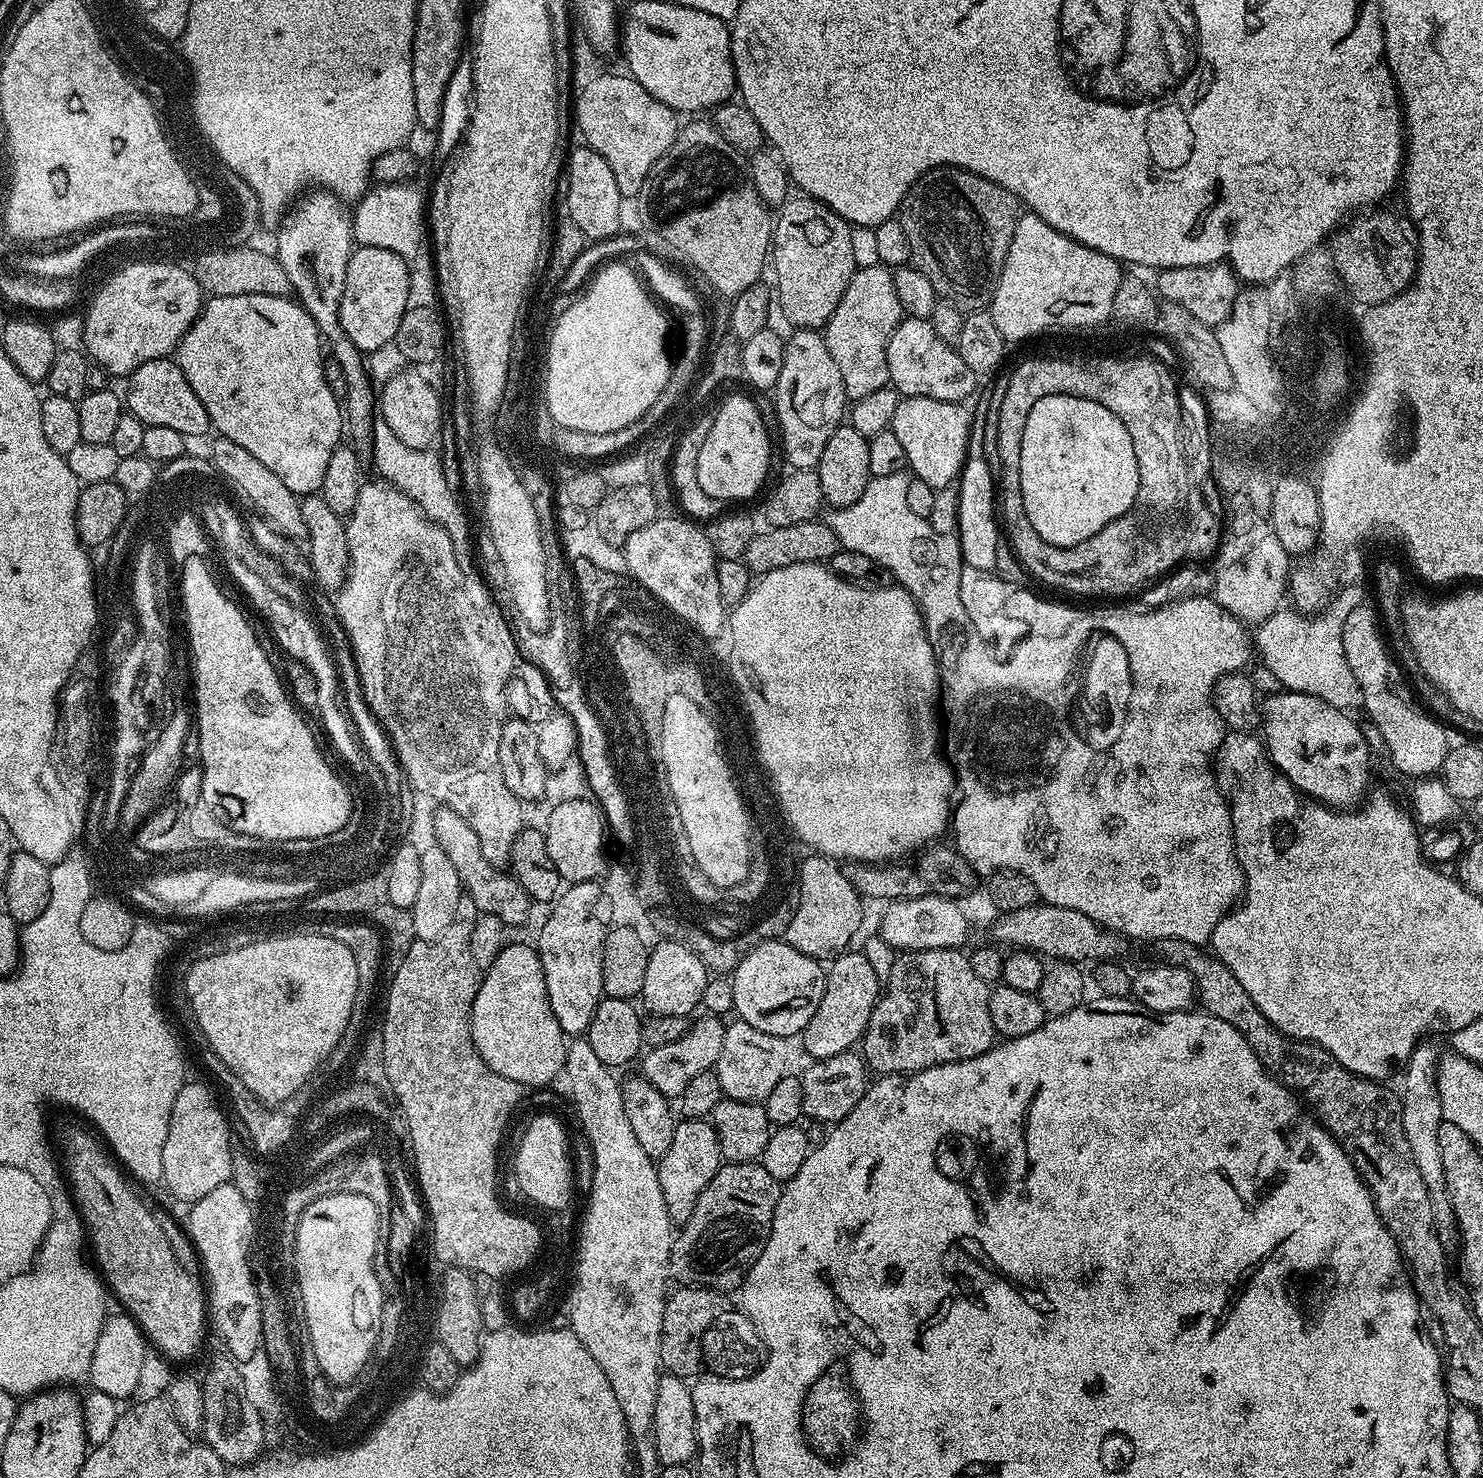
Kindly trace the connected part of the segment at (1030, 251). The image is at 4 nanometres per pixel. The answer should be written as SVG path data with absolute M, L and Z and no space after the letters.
M1031 214L1021 215L1014 226L1014 238L1010 242L1010 250L1006 254L1006 262L1002 266L1002 274L996 283L992 295L990 311L994 326L998 326L998 334L1002 334L1005 342L1012 340L1028 340L1031 336L1043 337L1043 331L1052 324L1090 324L1100 322L1101 316L1111 312L1111 302L1118 290L1118 282L1122 275L1119 260L1110 258L1077 240L1071 240L1066 234L1054 230L1042 218Z

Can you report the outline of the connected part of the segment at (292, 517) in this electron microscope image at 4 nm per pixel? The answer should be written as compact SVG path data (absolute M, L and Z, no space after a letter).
M216 438L216 441L213 442L212 460L216 463L221 478L242 499L249 500L254 506L252 508L263 515L278 531L295 538L305 535L300 500L292 493L290 486L286 486L286 482L282 482L282 478L278 478L278 474L274 470L270 470L270 466L262 466L262 462L258 462L258 458L254 458L254 454L250 454L250 450L238 446L238 442L230 442L223 438Z

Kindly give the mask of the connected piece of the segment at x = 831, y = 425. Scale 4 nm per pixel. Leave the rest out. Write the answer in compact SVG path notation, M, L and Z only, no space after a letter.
M796 330L787 337L782 358L782 374L778 374L778 382L774 389L776 395L776 420L780 423L780 436L784 439L784 456L792 468L815 469L822 458L822 450L826 450L826 442L830 442L830 434L841 426L846 416L846 405L849 403L844 392L842 373L826 346L823 335L816 330Z

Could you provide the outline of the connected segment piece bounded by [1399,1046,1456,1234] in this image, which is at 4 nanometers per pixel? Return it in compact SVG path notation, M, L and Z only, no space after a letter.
M1417 1046L1402 1069L1404 1092L1399 1093L1402 1130L1406 1134L1406 1142L1410 1142L1410 1154L1414 1154L1414 1166L1418 1166L1418 1174L1422 1174L1426 1182L1426 1190L1430 1194L1430 1202L1436 1215L1436 1227L1441 1233L1447 1234L1456 1228L1456 1218L1452 1215L1452 1204L1448 1201L1448 1187L1442 1170L1442 1154L1438 1151L1438 1126L1444 1120L1442 1104L1436 1090L1438 1052L1424 1047Z

